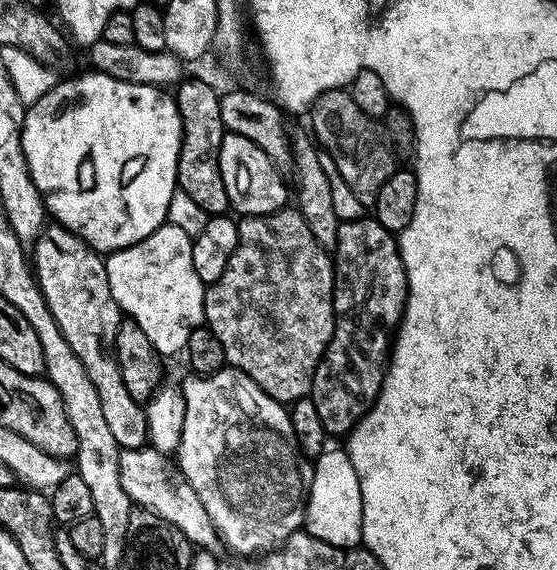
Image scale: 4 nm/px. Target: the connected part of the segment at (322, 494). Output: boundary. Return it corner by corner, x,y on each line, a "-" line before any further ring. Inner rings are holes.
326,448
312,462
313,479
309,483
309,497
305,500
304,532
311,534
323,543
331,543
331,547
340,549
355,549
362,544
363,531
363,499
359,491
359,475
355,475
355,467
351,463
348,452
344,448

